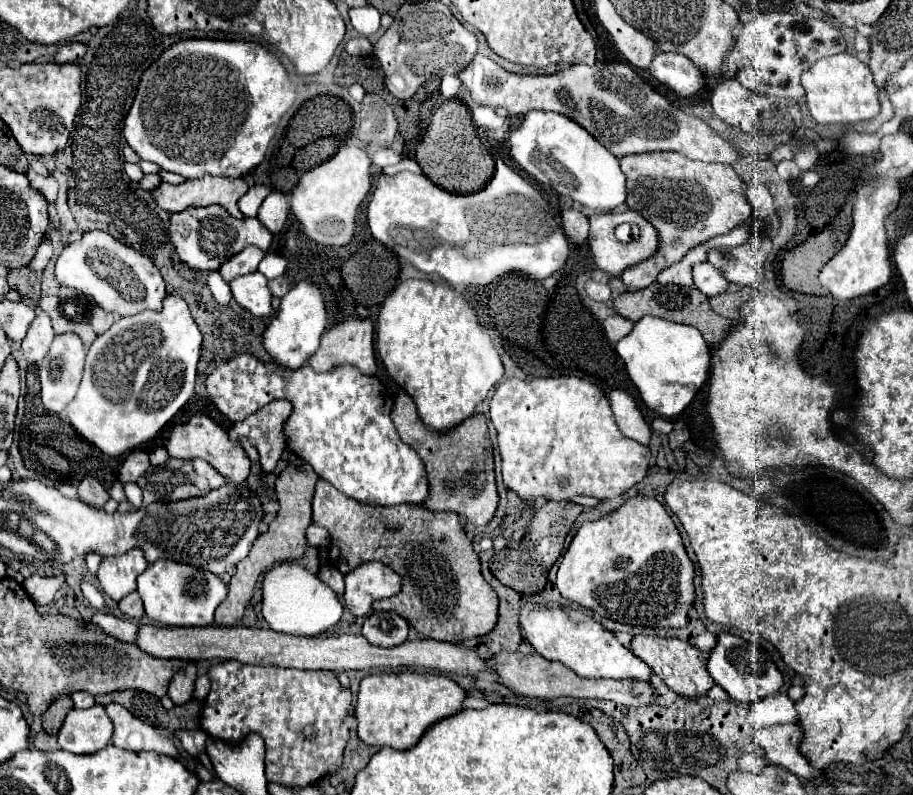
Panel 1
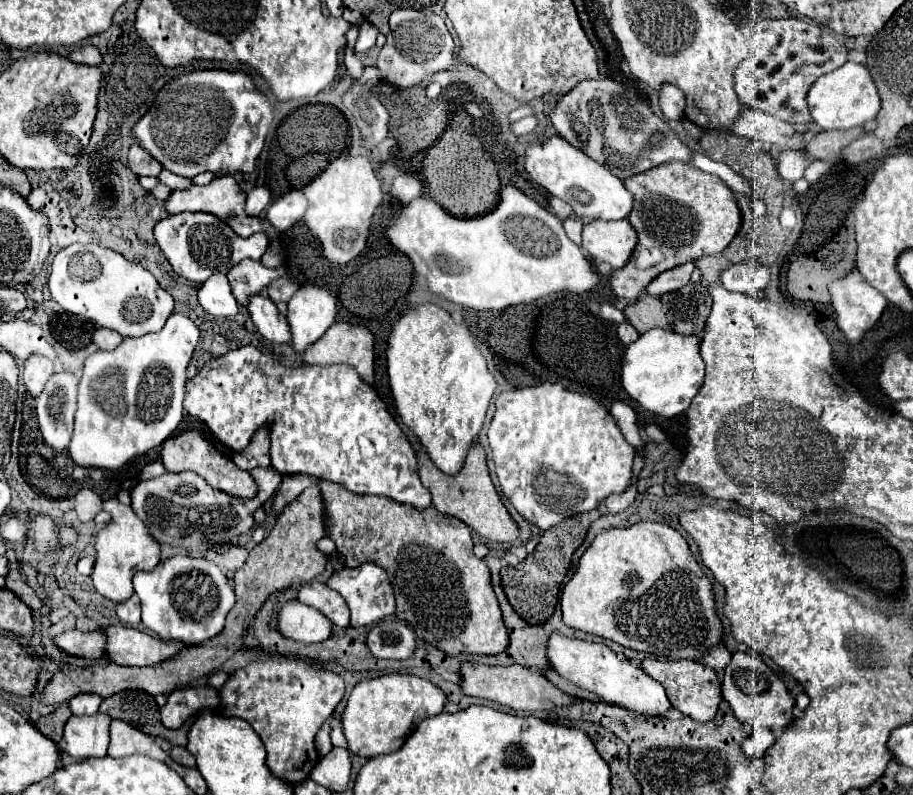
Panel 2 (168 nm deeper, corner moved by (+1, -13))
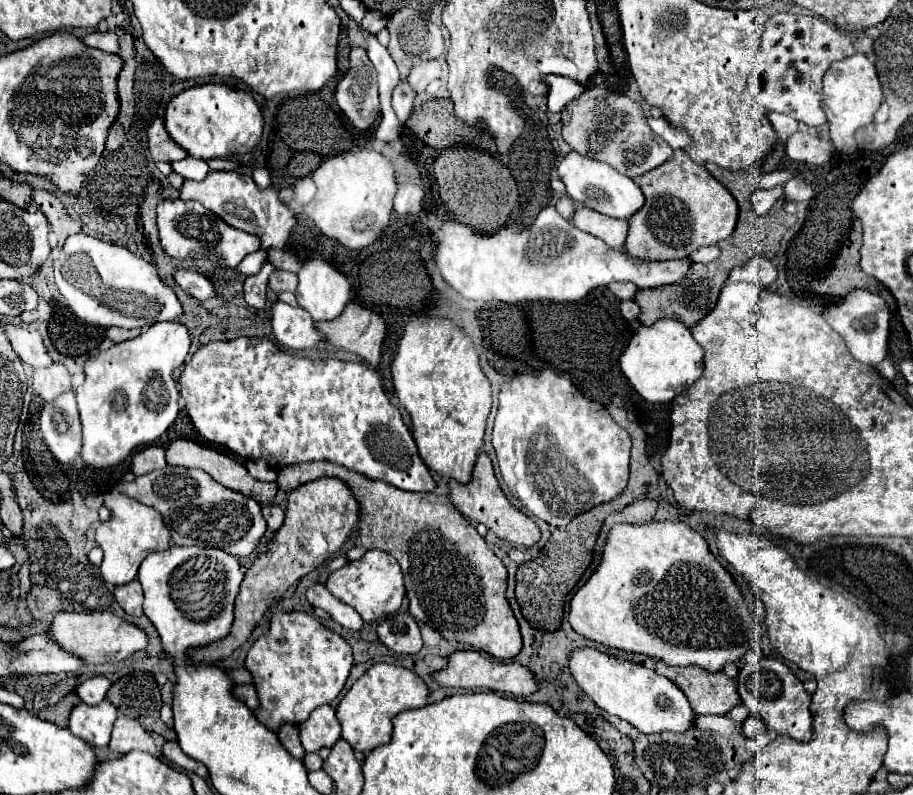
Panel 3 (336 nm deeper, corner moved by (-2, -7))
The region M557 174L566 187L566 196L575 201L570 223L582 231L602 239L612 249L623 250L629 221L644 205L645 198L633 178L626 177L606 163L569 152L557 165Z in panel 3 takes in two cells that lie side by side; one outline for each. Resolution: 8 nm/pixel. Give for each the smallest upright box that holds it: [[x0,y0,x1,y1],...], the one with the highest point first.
[[557,150,644,220],[570,205,629,249]]

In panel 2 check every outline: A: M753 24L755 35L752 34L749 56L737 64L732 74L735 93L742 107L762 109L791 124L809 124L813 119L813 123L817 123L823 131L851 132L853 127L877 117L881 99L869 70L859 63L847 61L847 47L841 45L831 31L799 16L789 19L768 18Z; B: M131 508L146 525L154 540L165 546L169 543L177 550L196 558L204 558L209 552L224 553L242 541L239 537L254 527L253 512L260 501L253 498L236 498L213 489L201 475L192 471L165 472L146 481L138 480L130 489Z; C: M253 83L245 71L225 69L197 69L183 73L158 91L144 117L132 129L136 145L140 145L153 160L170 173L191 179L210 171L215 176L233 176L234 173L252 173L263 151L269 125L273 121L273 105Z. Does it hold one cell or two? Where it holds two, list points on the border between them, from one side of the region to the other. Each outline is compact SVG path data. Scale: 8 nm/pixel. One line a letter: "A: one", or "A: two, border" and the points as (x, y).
A: two, border (847, 61), (824, 73), (808, 89), (805, 94), (805, 102), (811, 119)
B: one
C: one

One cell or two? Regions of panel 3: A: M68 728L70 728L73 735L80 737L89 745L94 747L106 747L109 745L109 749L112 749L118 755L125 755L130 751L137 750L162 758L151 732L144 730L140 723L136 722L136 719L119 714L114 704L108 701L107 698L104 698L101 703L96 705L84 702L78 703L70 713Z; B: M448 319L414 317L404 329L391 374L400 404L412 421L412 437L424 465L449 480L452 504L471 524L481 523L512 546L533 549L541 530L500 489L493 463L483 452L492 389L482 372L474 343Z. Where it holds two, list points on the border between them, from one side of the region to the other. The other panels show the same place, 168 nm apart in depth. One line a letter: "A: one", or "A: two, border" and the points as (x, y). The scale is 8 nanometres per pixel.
A: two, border (119, 714), (112, 725), (109, 744)
B: two, border (482, 452), (475, 460), (471, 478), (468, 482), (461, 483), (456, 480), (449, 480)

